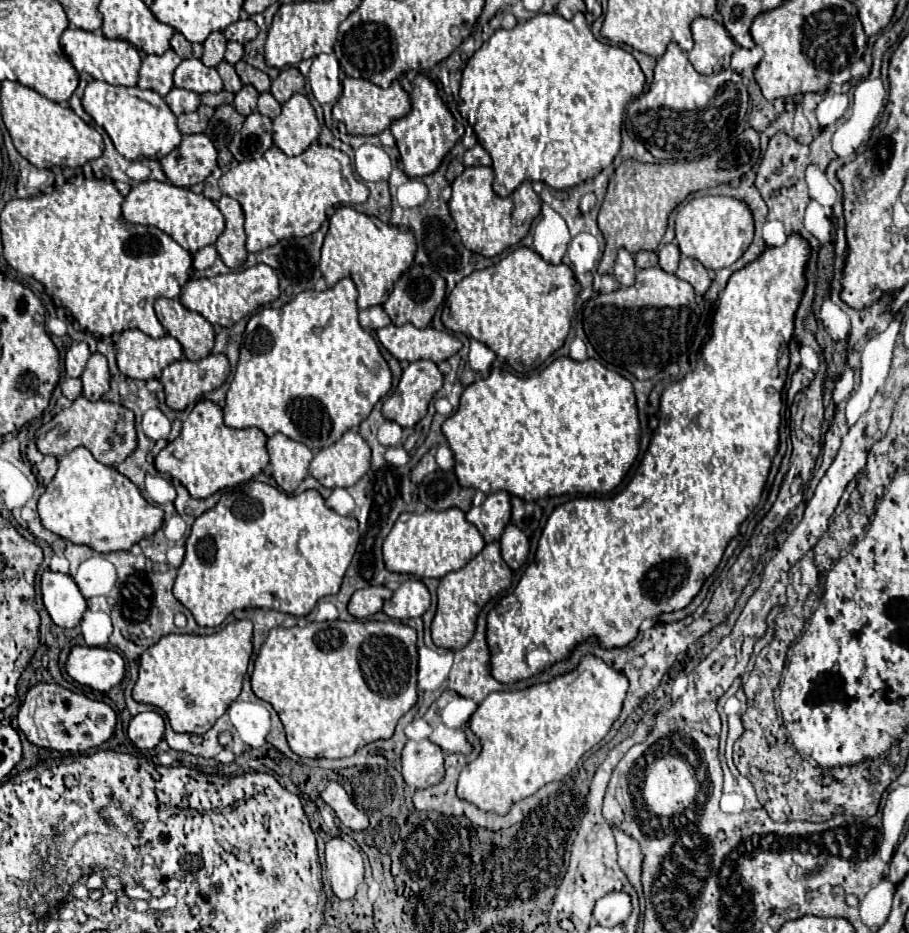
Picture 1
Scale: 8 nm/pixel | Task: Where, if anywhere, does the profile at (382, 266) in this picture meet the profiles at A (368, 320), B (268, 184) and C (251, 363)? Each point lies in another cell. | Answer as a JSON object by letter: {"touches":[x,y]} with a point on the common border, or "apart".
{"A":{"touches":[371,305]},"B":{"touches":[338,206]},"C":{"touches":[354,285]}}

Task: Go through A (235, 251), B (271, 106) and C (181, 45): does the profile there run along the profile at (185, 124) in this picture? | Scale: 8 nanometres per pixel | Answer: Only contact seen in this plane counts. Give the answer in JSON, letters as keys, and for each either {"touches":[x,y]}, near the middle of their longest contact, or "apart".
{"A":"apart","B":"apart","C":"apart"}

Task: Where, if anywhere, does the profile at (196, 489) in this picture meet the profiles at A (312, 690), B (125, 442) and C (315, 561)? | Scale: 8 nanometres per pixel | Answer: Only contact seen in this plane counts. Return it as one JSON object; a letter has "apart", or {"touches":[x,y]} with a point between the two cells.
{"A":"apart","B":"apart","C":{"touches":[238,484]}}

